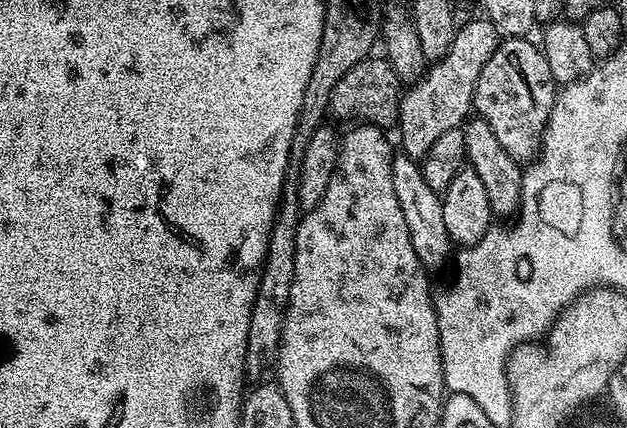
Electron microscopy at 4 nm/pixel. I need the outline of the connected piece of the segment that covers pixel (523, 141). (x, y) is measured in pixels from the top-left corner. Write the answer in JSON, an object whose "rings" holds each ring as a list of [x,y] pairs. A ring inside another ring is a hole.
{"rings":[[[508,37],[500,41],[485,68],[481,68],[481,76],[475,82],[473,103],[474,113],[493,130],[501,148],[520,164],[530,163],[538,155],[551,105],[557,97],[542,49],[527,41],[526,37]]]}

